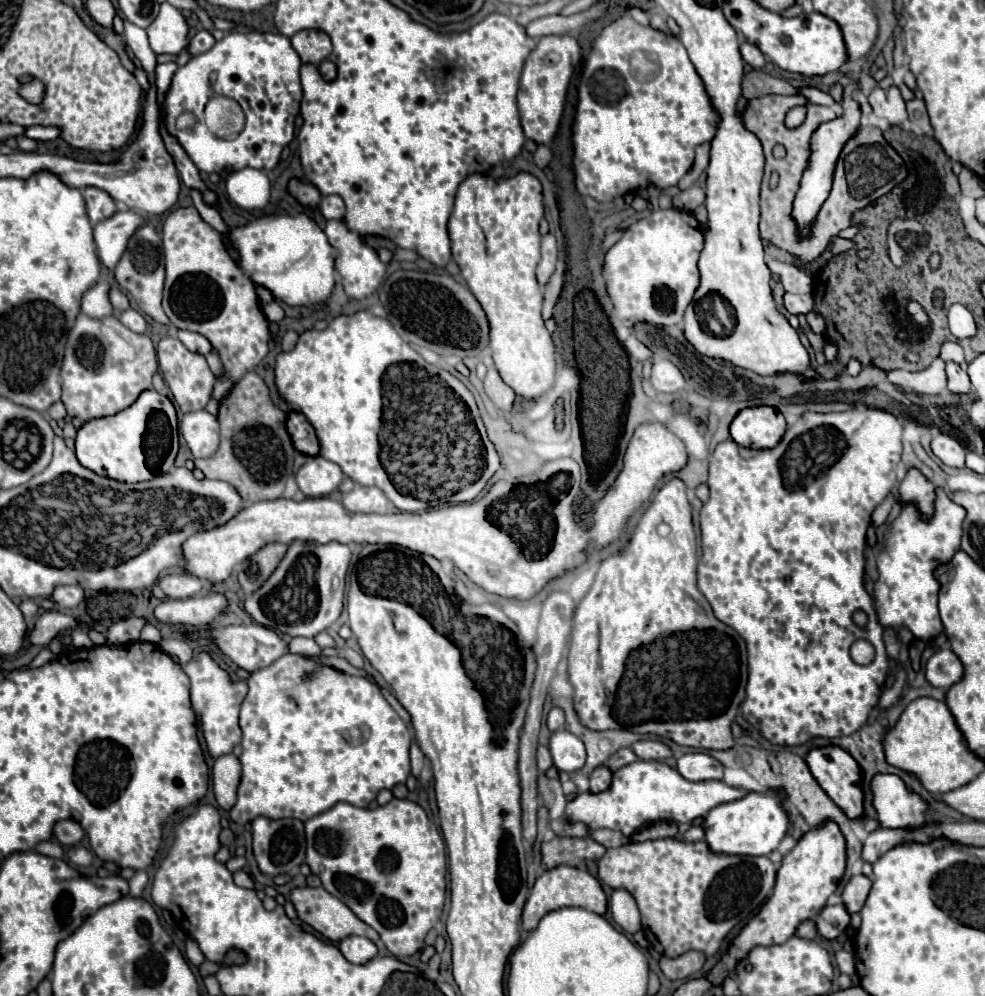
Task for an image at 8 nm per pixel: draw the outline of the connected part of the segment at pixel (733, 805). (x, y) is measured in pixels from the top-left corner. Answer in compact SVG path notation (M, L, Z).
M748 792L744 798L720 804L712 808L704 820L706 842L710 850L724 854L746 854L746 856L768 856L778 848L790 826L786 808L778 796L764 792Z

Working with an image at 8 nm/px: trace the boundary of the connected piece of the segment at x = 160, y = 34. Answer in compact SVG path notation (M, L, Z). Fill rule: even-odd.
M172 4L160 6L158 18L148 26L148 40L156 54L180 54L188 46L188 22Z

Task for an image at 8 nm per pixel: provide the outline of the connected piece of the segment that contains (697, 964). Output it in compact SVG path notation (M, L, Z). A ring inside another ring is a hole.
M690 950L678 958L662 958L660 960L660 968L664 972L666 978L670 980L684 980L690 978L692 974L700 972L702 966L706 962L706 954L698 952L698 950Z

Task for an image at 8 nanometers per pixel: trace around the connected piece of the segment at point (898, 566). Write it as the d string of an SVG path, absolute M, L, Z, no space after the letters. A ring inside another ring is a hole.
M936 488L934 514L930 520L922 520L914 504L904 504L898 518L888 524L884 548L876 556L878 580L874 584L874 610L882 628L900 630L906 626L918 640L936 638L944 630L938 614L940 582L934 572L938 566L948 564L960 550L964 518L966 510L952 502L946 490Z

